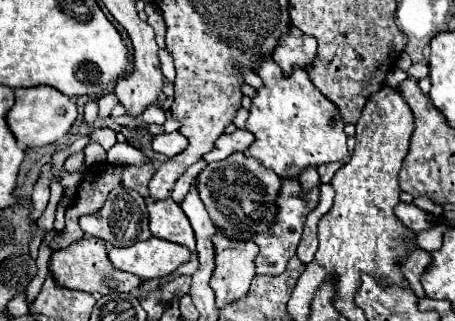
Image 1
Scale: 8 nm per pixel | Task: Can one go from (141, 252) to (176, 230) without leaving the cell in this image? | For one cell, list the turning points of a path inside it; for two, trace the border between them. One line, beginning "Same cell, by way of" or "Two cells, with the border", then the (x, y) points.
Two cells, with the border (143, 281), (166, 278), (191, 260), (191, 254), (187, 247), (153, 236)

